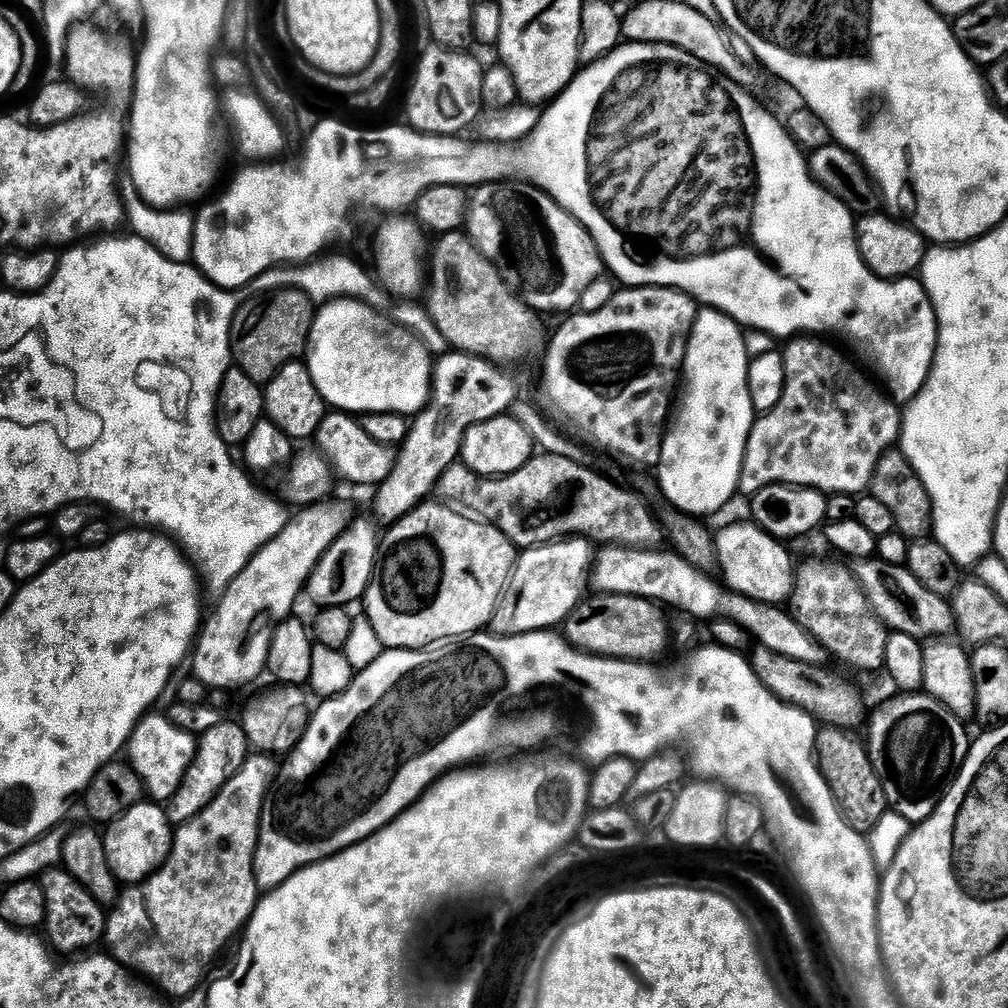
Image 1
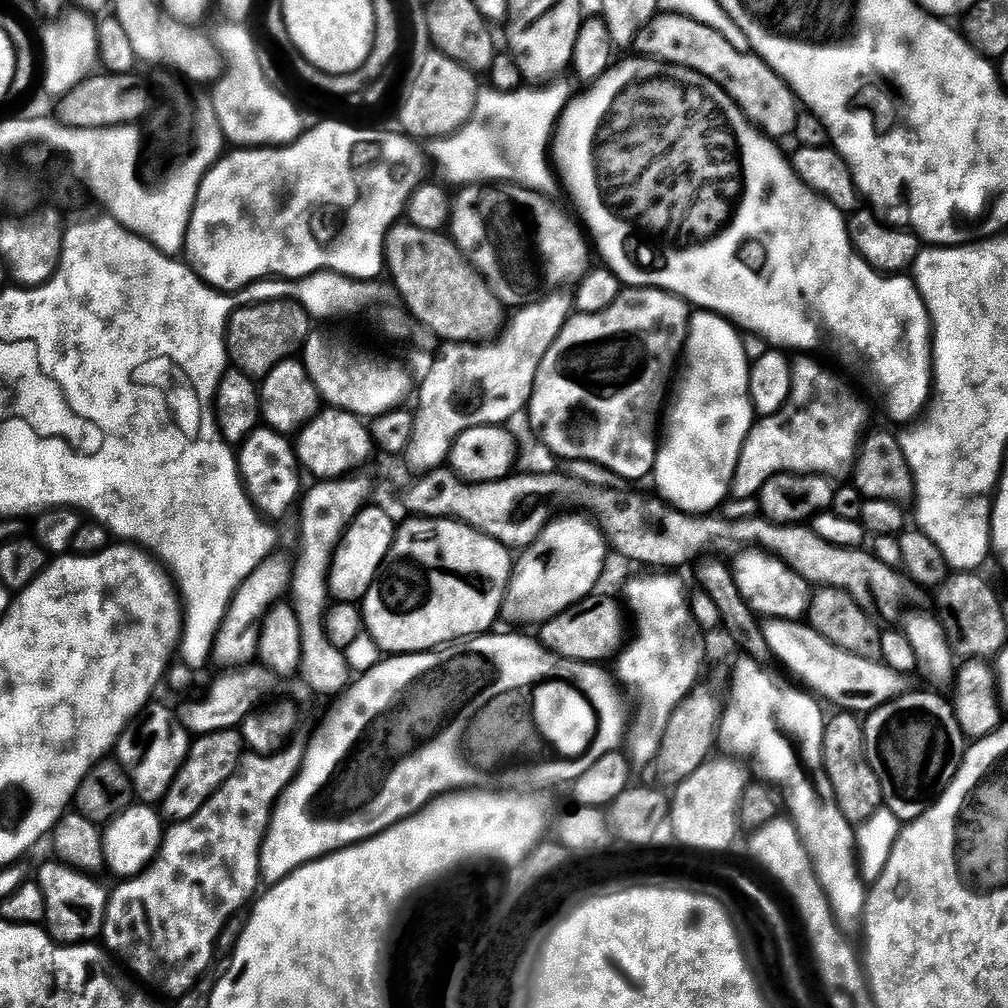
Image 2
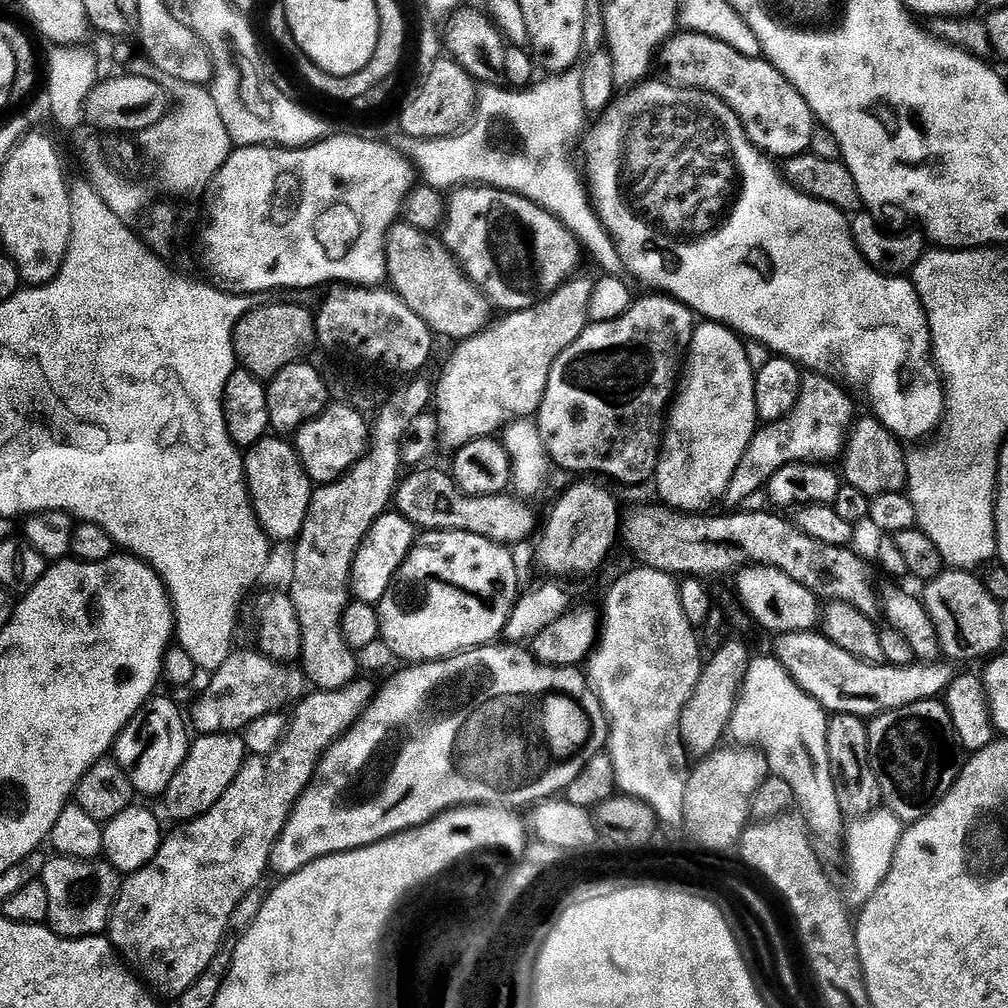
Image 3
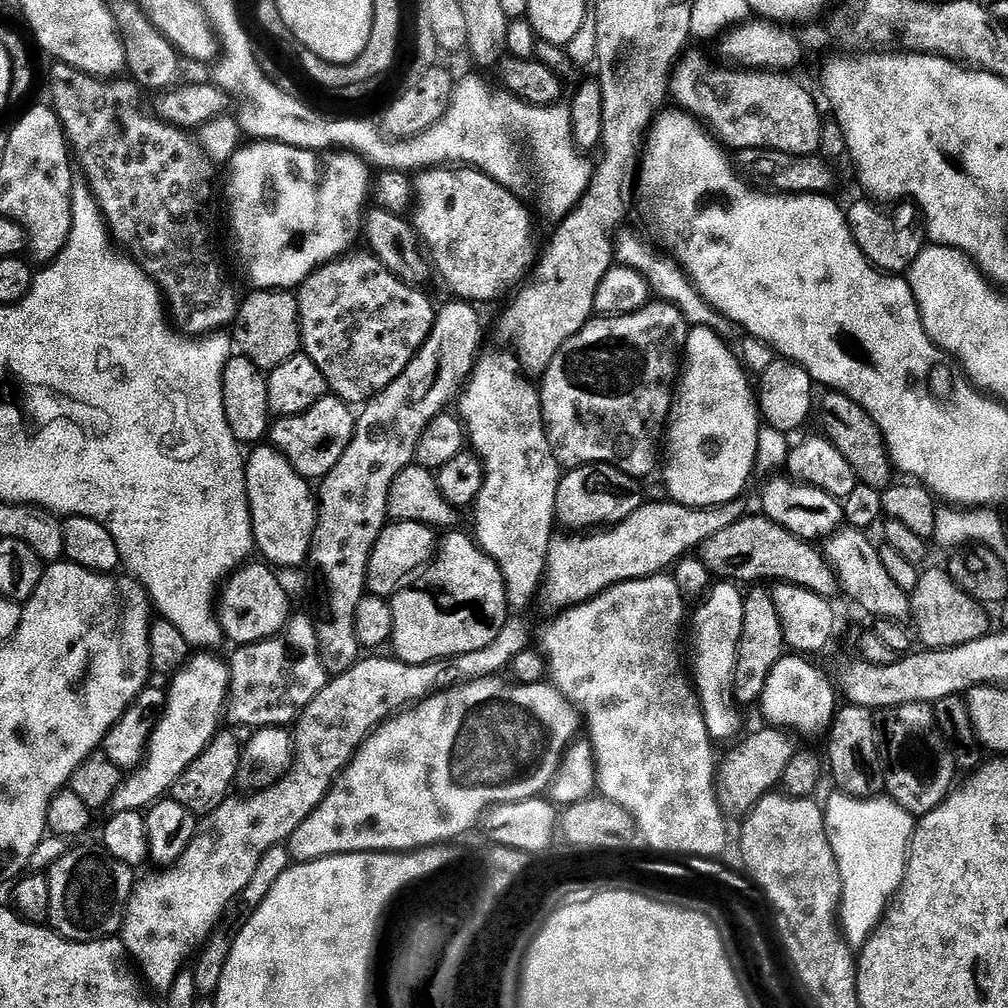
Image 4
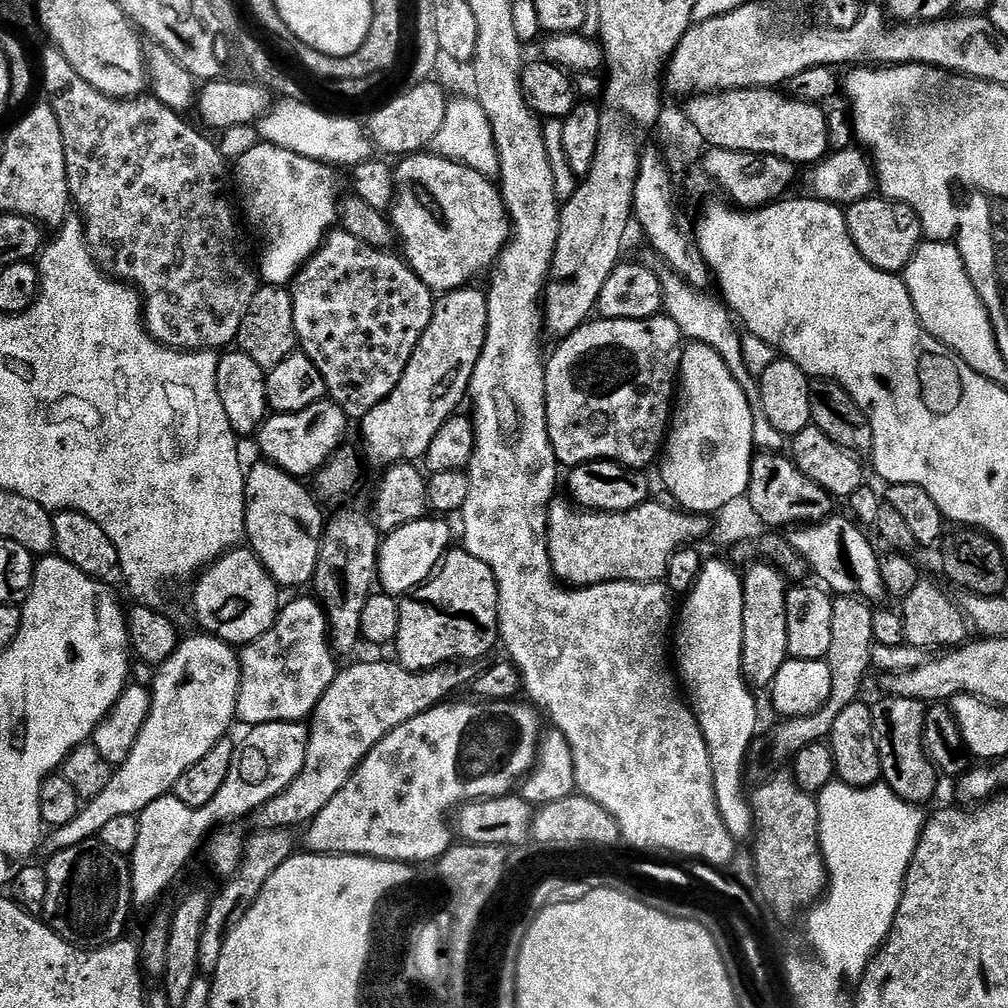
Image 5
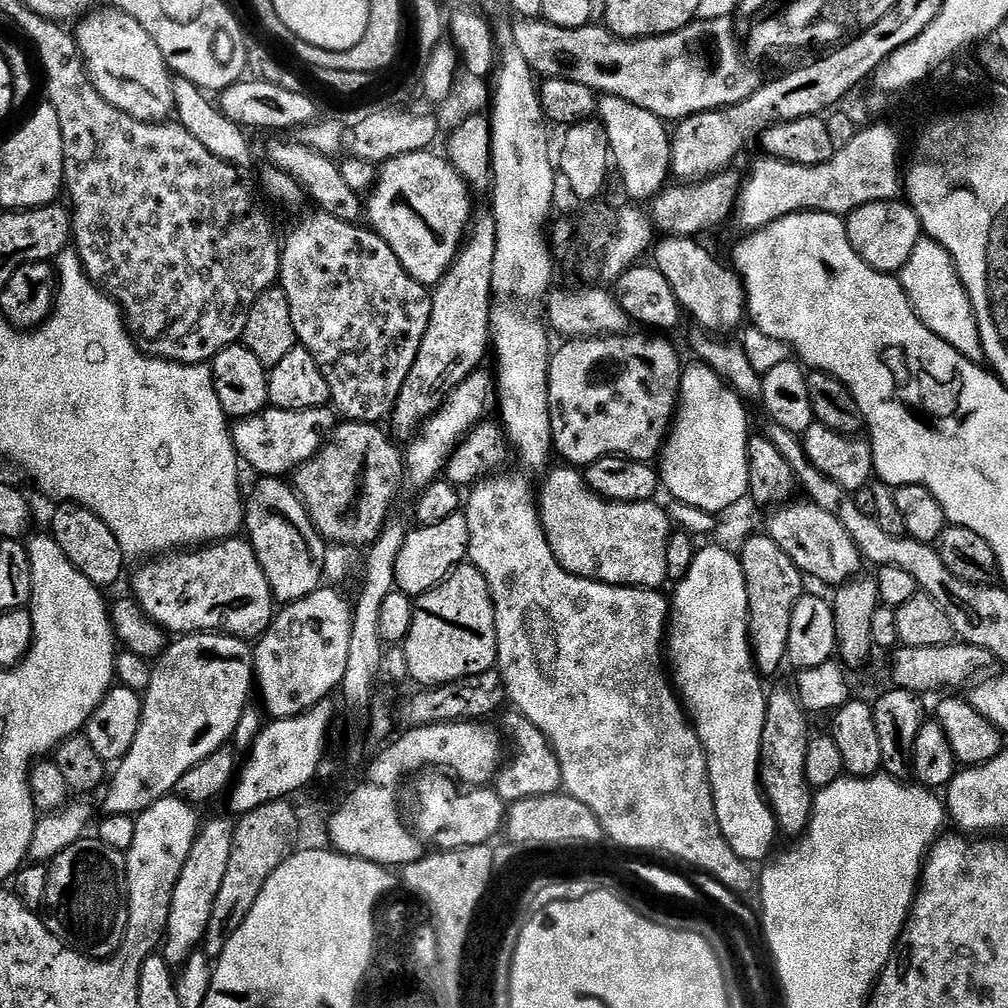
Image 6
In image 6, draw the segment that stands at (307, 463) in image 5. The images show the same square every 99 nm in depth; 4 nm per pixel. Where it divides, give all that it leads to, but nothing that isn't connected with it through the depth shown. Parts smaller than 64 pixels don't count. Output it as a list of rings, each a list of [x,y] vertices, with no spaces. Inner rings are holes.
[[[269,406],[257,416],[241,419],[237,423],[240,425],[231,429],[232,445],[247,467],[249,464],[254,471],[260,472],[256,474],[280,478],[305,464],[320,449],[334,427],[332,416],[333,409],[328,406],[297,412]]]

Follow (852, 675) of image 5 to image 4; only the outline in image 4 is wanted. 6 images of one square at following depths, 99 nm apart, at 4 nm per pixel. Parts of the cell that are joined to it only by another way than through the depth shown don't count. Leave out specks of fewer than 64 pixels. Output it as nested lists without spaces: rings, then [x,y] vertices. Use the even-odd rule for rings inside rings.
[[[764,726],[761,732],[750,733],[741,744],[733,743],[731,745],[733,748],[725,756],[722,756],[722,759],[719,761],[714,779],[716,798],[725,813],[741,812],[741,814],[747,814],[751,812],[756,804],[761,803],[765,799],[764,795],[772,787],[775,789],[779,785],[782,774],[794,755],[794,749],[792,749],[792,744],[788,739],[790,739],[790,736],[787,731],[775,726]]]

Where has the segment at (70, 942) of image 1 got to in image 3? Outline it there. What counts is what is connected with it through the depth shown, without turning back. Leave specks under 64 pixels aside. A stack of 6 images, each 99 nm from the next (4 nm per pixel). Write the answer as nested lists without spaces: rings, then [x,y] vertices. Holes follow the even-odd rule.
[[[53,855],[45,863],[42,877],[46,886],[46,894],[50,894],[50,914],[47,927],[51,928],[57,936],[70,940],[81,940],[83,936],[98,936],[107,933],[108,923],[112,921],[112,907],[116,905],[116,897],[120,894],[122,883],[121,873],[117,872],[107,860],[83,860],[73,856]]]

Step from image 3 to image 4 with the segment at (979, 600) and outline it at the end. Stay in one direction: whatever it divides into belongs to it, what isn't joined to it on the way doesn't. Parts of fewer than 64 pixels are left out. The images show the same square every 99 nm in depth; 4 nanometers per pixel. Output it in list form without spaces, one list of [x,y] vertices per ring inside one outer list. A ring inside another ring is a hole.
[[[943,567],[921,571],[918,586],[910,594],[912,601],[911,623],[916,623],[915,633],[925,649],[939,650],[957,648],[966,642],[974,642],[978,638],[989,635],[989,609],[979,604],[966,590],[956,585],[952,577]]]

